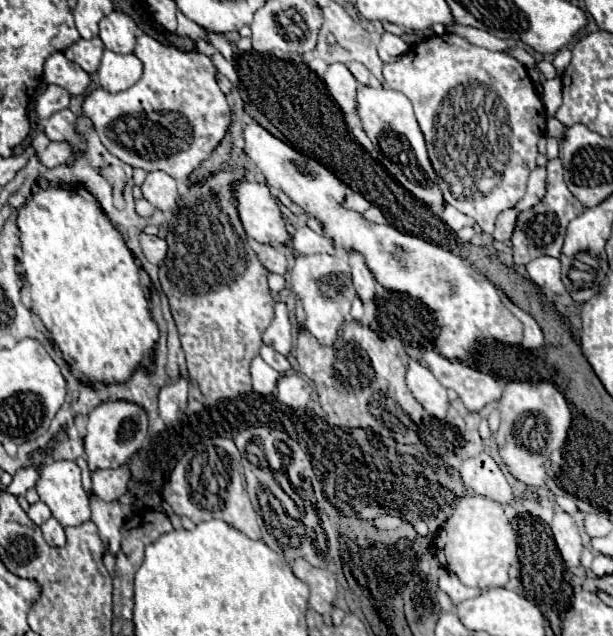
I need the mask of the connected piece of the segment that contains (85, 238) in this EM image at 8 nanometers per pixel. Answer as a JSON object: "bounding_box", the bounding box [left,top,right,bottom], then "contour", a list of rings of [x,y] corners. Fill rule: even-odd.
{"bounding_box":[17,184,159,384],"contour":[[[51,184],[51,188],[47,192],[37,192],[33,194],[33,198],[29,200],[29,204],[25,204],[25,208],[19,212],[17,216],[17,226],[19,226],[19,238],[21,238],[21,248],[23,248],[23,258],[21,258],[22,272],[24,272],[23,286],[21,288],[21,299],[23,304],[28,307],[33,314],[39,316],[41,324],[47,328],[47,336],[49,340],[61,350],[63,358],[65,360],[73,360],[75,368],[79,370],[83,382],[87,384],[95,384],[95,382],[101,382],[101,384],[125,384],[135,370],[141,370],[143,368],[143,360],[147,356],[153,356],[153,348],[159,340],[159,328],[157,324],[153,322],[151,318],[151,312],[149,312],[149,302],[141,290],[143,287],[151,286],[151,280],[149,275],[140,269],[141,284],[139,284],[139,266],[135,264],[135,256],[129,252],[129,248],[125,246],[125,240],[123,236],[117,232],[117,228],[111,224],[111,220],[105,216],[105,212],[101,212],[101,206],[97,202],[85,202],[77,192],[69,192],[65,188],[59,188],[55,184]]]}

